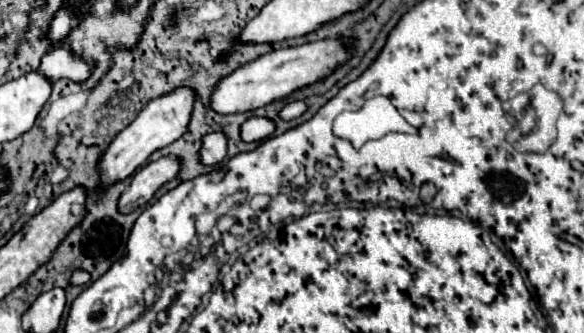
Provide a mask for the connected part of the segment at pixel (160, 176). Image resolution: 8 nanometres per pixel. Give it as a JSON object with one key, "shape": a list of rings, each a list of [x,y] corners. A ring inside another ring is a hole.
{"shape":[[[173,156],[159,158],[157,162],[149,162],[139,172],[135,172],[129,188],[121,194],[117,202],[117,210],[121,214],[129,214],[137,210],[139,206],[147,204],[159,186],[163,186],[167,180],[175,178],[179,172],[179,162]]]}

